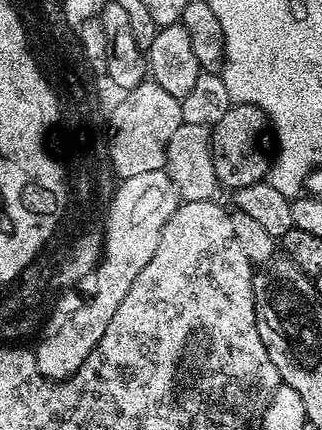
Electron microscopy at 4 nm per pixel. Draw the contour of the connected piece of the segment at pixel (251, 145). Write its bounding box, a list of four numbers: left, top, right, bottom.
[212,103,271,189]

